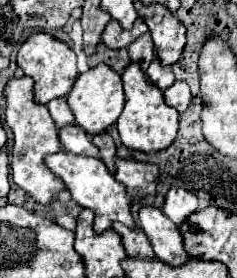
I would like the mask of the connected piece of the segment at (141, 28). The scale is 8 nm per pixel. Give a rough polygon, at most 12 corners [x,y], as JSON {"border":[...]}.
{"border":[[142,18],[132,30],[110,20],[102,40],[108,48],[128,48],[138,36],[148,32]]}

